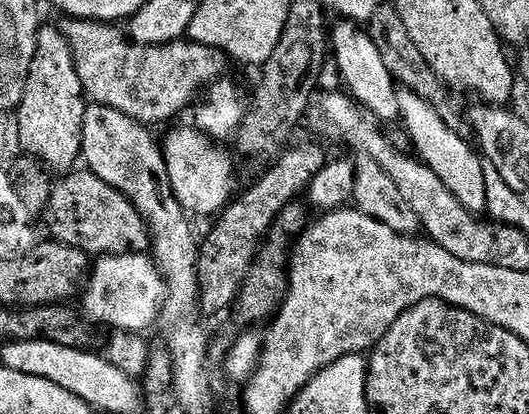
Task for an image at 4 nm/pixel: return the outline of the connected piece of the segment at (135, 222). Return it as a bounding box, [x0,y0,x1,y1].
[44,171,151,255]

